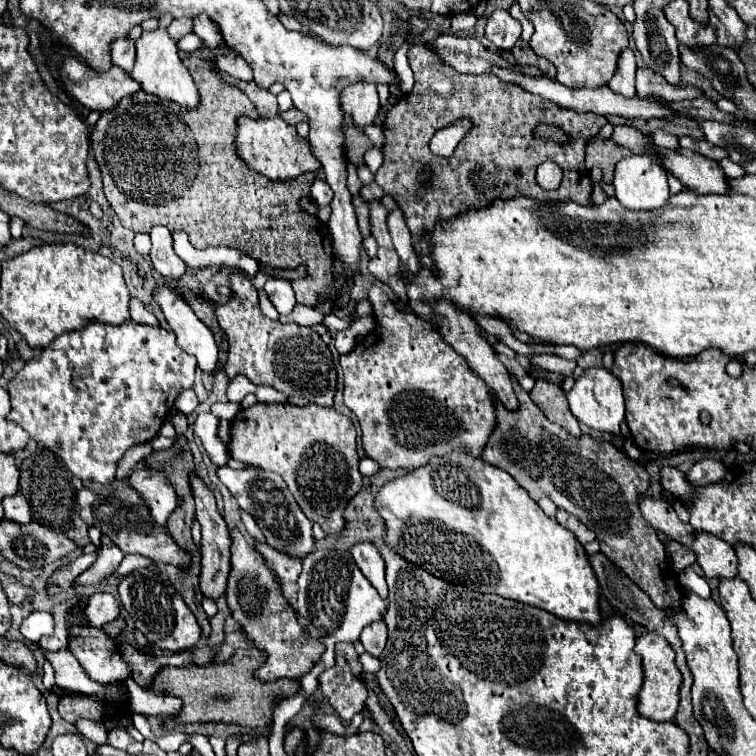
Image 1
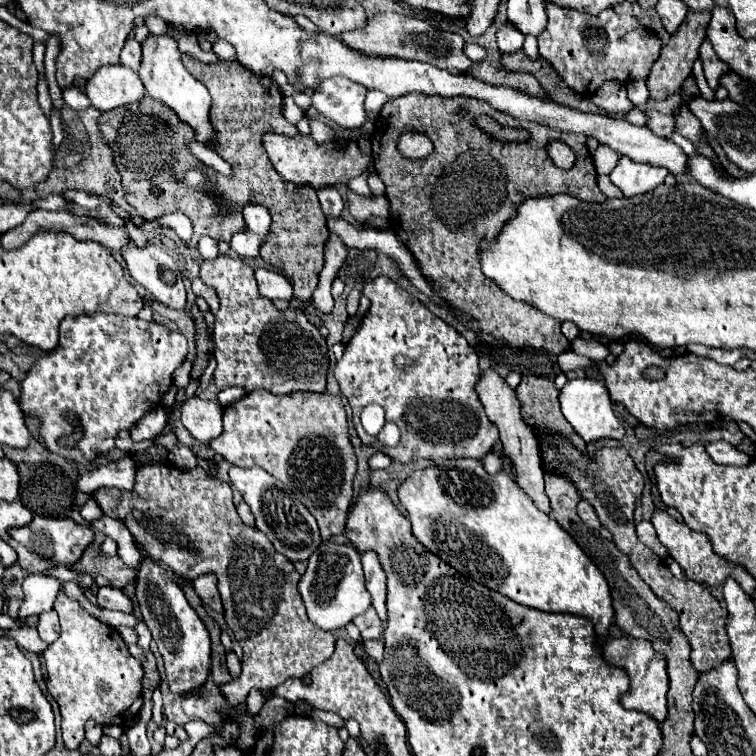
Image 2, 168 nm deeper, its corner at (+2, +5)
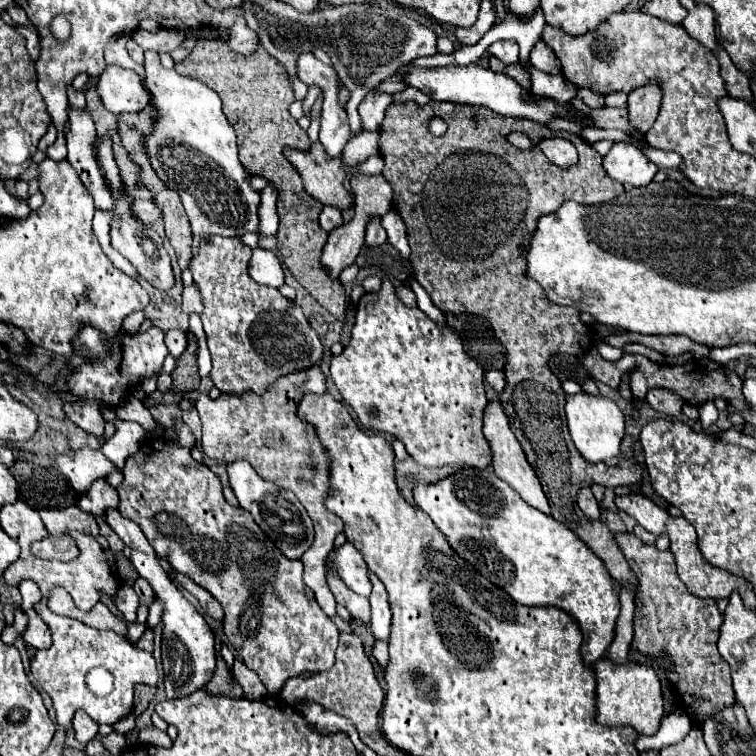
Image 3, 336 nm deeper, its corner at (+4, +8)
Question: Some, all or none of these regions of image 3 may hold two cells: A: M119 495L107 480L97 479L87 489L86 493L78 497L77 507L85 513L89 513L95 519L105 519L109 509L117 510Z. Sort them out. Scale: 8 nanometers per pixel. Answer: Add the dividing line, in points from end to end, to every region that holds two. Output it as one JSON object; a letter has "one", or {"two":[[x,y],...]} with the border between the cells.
{"A":"one"}

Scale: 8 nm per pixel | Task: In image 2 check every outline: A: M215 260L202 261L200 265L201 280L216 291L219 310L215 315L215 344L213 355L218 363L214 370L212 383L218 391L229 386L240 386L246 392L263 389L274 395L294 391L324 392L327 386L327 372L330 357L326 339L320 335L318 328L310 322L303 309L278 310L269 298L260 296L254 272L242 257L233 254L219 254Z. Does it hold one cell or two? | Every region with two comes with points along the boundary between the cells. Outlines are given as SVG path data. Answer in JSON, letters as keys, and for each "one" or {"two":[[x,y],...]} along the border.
{"A":"one"}

